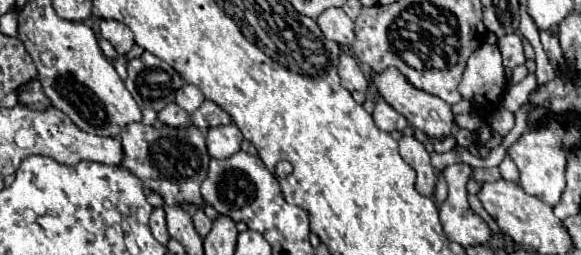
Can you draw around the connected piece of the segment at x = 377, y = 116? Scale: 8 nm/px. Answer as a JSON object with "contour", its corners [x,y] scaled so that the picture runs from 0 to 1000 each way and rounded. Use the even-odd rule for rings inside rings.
{"contour":[[[651,388],[651,396],[647,396],[647,420],[644,420],[640,459],[644,459],[647,498],[657,506],[657,514],[668,514],[668,522],[678,514],[678,506],[695,514],[695,506],[702,498],[699,459],[692,459],[682,427],[675,427],[661,388]]]}

